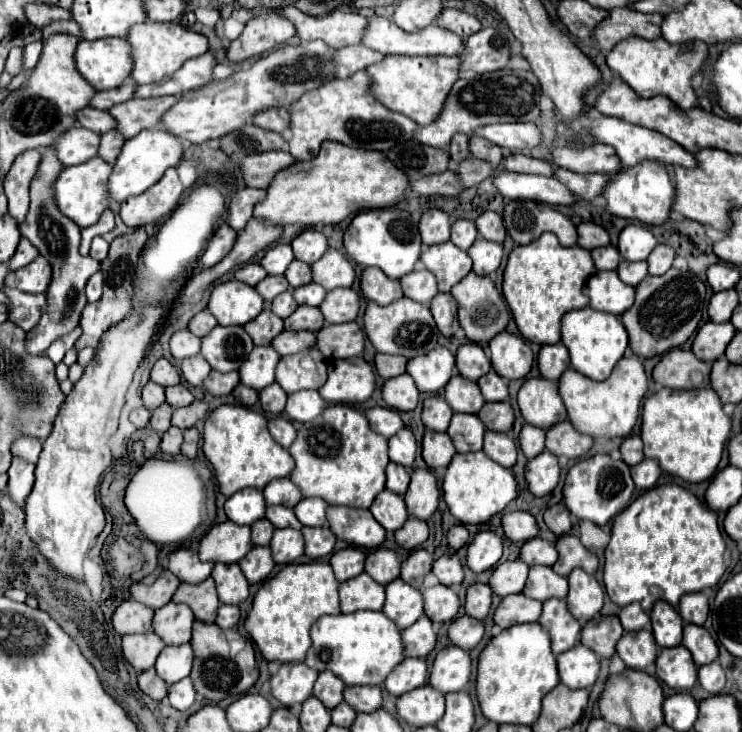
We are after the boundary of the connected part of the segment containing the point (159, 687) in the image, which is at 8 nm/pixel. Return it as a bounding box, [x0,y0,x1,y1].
[139,668,167,700]

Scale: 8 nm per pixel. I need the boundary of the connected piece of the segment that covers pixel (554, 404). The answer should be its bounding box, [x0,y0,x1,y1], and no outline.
[517,378,567,430]

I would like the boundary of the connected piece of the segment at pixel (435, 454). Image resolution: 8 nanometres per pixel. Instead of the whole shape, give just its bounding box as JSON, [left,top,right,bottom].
[423,430,455,470]

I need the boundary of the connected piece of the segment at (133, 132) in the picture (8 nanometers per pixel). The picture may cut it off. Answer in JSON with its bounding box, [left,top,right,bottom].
[109,96,177,136]

